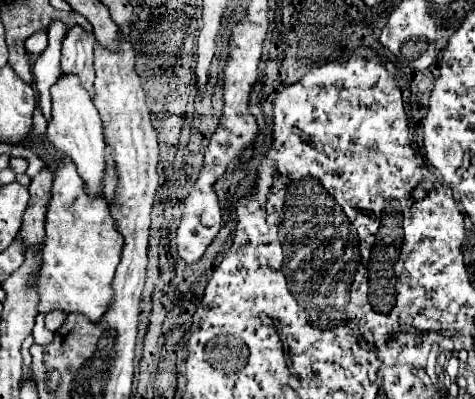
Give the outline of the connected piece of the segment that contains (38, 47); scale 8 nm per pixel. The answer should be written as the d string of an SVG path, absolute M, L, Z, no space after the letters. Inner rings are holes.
M39 30L27 38L25 50L31 54L41 54L47 48L47 30Z

